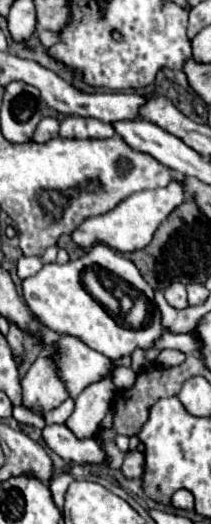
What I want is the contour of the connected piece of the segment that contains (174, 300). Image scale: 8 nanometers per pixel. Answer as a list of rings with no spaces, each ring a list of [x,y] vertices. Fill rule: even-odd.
[[[171,282],[165,288],[165,298],[167,298],[167,302],[173,308],[185,308],[185,306],[189,306],[187,304],[187,290],[185,290],[185,284],[181,284],[181,282]]]

